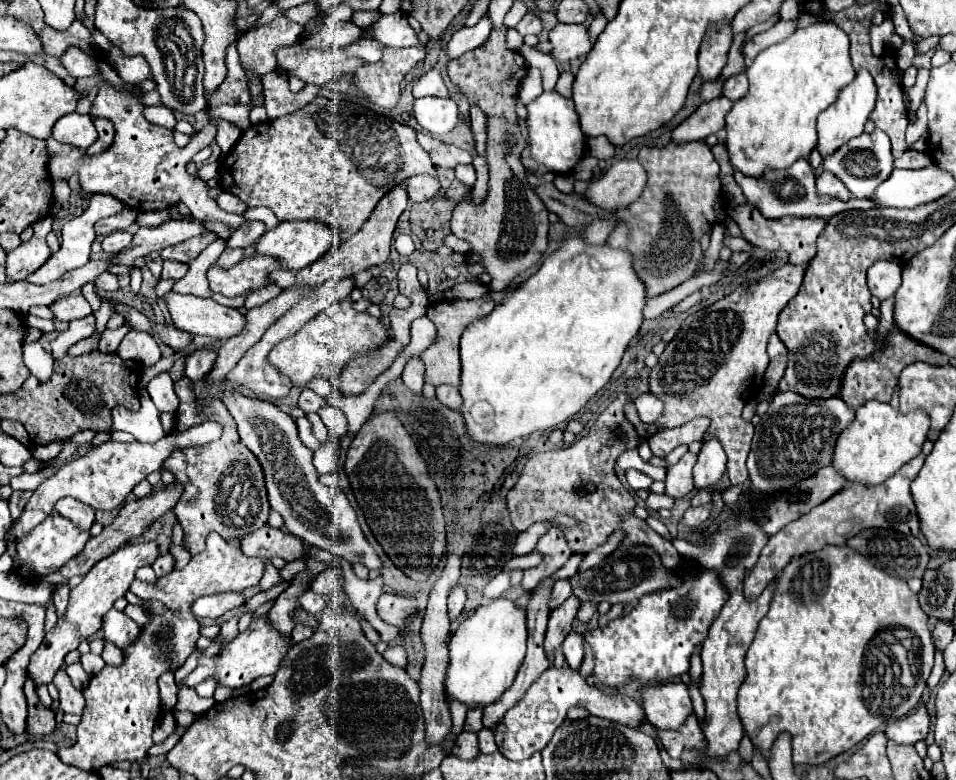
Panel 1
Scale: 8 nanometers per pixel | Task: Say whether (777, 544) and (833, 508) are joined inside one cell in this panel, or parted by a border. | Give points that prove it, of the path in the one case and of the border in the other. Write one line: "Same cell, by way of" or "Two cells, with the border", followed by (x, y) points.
Same cell, by way of (803, 528)

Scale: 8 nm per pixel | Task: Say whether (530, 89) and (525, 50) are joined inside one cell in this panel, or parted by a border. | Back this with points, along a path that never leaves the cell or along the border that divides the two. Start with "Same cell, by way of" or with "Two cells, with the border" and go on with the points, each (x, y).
Two cells, with the border (530, 68), (536, 68), (539, 69), (539, 71), (541, 71), (543, 80), (543, 91)

